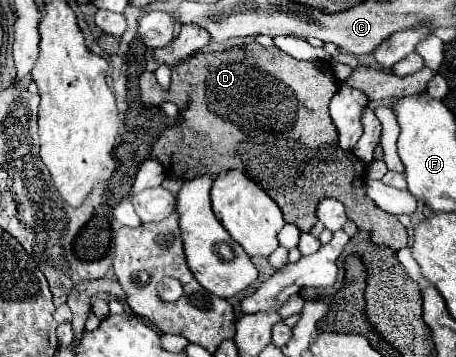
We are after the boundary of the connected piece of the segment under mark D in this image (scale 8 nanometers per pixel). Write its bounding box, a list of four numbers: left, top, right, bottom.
[140,41,406,251]

